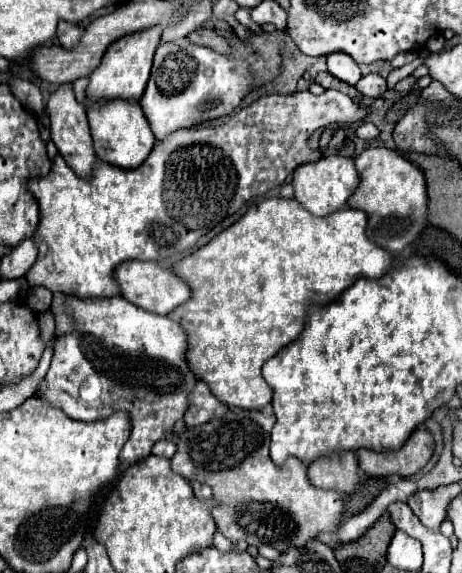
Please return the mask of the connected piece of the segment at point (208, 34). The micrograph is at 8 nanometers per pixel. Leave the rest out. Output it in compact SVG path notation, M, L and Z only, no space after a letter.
M198 29L194 33L190 33L188 37L192 43L202 45L202 47L210 47L216 53L222 53L226 57L232 57L232 47L228 45L228 41L214 29Z

